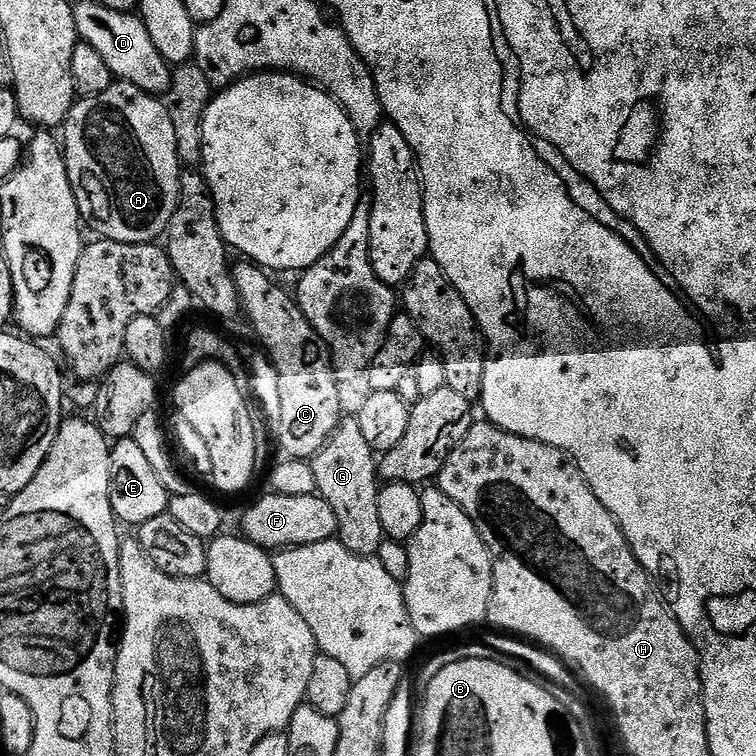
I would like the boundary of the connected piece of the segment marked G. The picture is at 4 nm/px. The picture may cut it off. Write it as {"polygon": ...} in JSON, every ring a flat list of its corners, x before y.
{"polygon":[[345,415,341,419,335,434,320,447,310,463,318,482,319,496,330,502,334,518,338,518,340,543,354,554,375,557,386,539,378,515,378,494,382,481,378,475,378,453,372,449,370,442,366,442,355,415]]}

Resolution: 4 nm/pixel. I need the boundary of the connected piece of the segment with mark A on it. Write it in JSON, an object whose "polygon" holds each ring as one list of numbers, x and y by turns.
{"polygon":[[113,82,109,88,102,90,102,94,77,99,76,103,72,105,68,119,62,125,62,131,64,131,64,136,62,135,64,161,81,217,87,223,89,220,90,223,96,224,97,230,100,231,97,233,105,240,113,240,123,244,150,244,159,241,167,233,168,224,174,218,174,210,180,201,180,173,182,171,178,142,174,138,174,122,170,122,167,103,161,97,151,96,146,90,133,84]]}

